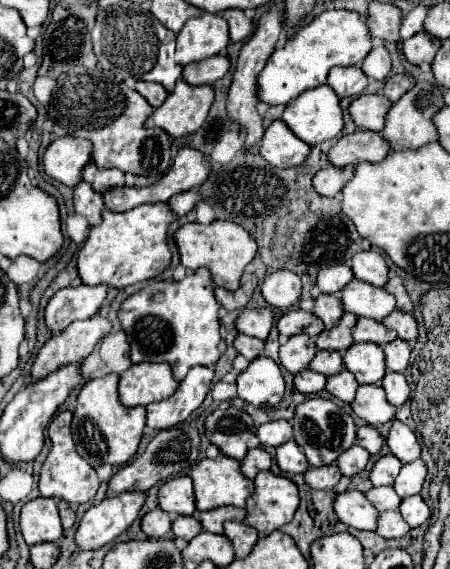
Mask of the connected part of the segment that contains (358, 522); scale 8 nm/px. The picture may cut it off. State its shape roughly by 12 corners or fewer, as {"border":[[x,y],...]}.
{"border":[[360,491],[336,493],[334,511],[354,529],[376,529],[378,511]]}

